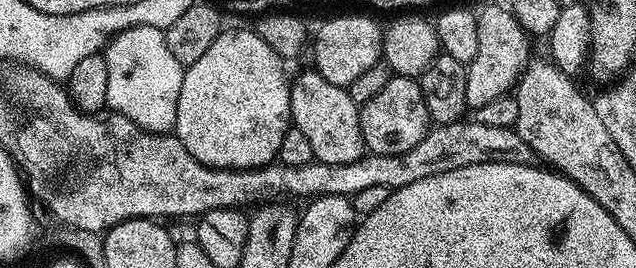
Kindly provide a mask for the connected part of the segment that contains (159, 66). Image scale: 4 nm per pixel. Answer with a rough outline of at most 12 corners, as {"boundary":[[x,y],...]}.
{"boundary":[[150,26],[104,51],[110,111],[156,134],[177,124],[185,67]]}

